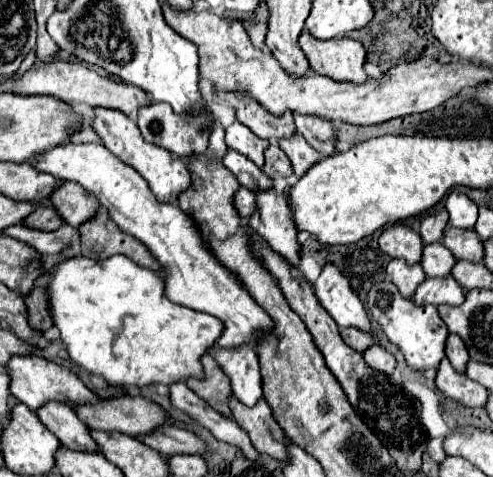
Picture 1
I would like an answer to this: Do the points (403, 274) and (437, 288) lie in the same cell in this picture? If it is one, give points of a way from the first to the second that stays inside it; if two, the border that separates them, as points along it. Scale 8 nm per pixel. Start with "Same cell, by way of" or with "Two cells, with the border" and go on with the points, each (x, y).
Two cells, with the border (413, 298), (413, 295), (416, 295), (417, 287), (420, 287), (421, 283), (424, 283), (426, 278)

